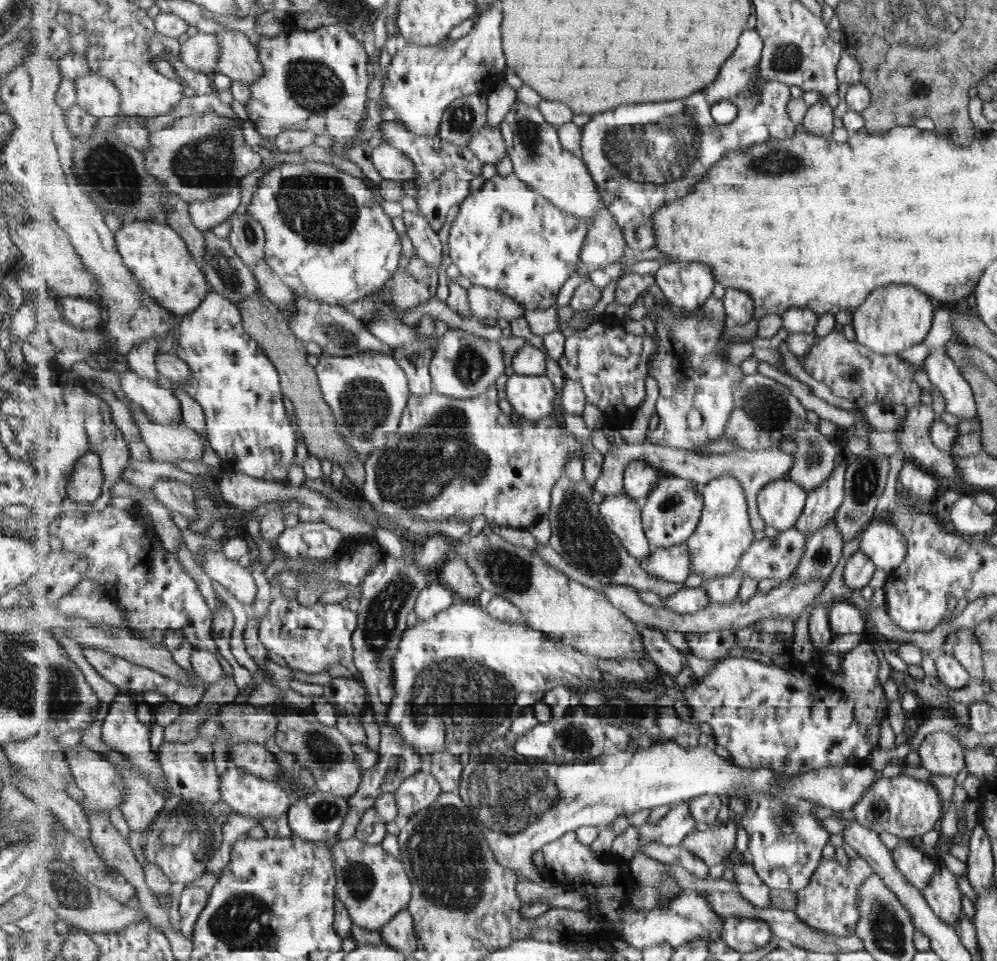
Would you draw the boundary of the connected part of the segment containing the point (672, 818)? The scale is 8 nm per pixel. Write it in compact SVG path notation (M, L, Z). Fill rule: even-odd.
M689 801L673 805L671 812L661 821L657 821L655 826L645 823L639 827L638 848L641 851L651 841L657 841L665 846L681 845L683 839L695 830L695 824Z

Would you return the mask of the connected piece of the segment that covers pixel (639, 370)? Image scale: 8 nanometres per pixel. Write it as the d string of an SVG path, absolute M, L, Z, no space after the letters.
M603 312L599 320L567 338L564 355L558 363L566 377L581 381L590 405L629 424L647 400L646 378L656 348L653 336L625 332L623 320Z

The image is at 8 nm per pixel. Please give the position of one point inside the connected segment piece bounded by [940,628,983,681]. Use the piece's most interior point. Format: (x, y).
(962, 645)

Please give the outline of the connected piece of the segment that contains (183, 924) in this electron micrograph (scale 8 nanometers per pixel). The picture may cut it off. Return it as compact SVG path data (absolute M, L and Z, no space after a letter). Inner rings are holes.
M193 886L191 888L185 887L181 893L178 903L179 914L181 916L179 930L187 938L192 940L195 923L198 921L205 906L207 906L209 899L209 890L207 888L199 888L199 886Z

